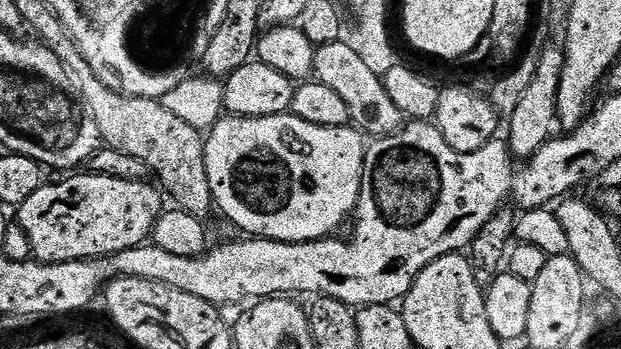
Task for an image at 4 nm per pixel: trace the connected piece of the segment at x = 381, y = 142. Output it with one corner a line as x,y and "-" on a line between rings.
408,122
401,127
400,131
390,134
389,136
381,136
373,139
367,145
364,153
364,169
361,174
361,197
357,205
356,233
352,236
352,241
347,244
344,240
336,240
337,238
325,238
322,240
310,240
299,244
290,244
287,240
265,240
263,238
240,238
244,240
232,240
229,244
220,244
217,248
209,247
207,250
200,253
198,256
179,256
178,254
165,253
165,261
172,263
172,266
163,266
160,262
148,261
146,266
137,268
136,274
147,280
154,282
162,282
166,286
174,286
176,291
181,294
194,294
194,298
202,298
206,302
217,306
225,306
224,304
240,304
247,296
251,298
271,298
281,294
296,294
292,292
309,292
309,297
329,296
330,298
338,298
338,302
351,306
353,309
361,310
369,308
372,305
391,305
394,301
403,301
404,295
410,290
410,286
418,278
418,274
422,274
422,270
426,270
426,266
430,266
430,262
434,262
440,256
445,256
451,252
463,253
465,249
471,245
475,236
480,234
482,226
486,226
490,222
490,218
505,207
508,195
512,192
512,187
516,184
516,168
514,165
514,157
509,151
509,145
500,138
493,138
484,144
480,149
470,153
458,153
447,144
446,138
440,133
439,128
432,122

